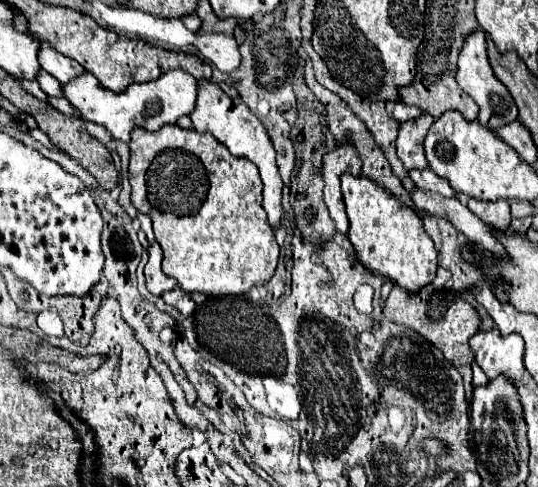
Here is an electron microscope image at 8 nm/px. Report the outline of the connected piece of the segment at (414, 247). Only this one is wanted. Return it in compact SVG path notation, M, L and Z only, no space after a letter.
M343 173L341 191L349 217L347 237L355 249L357 261L365 265L367 271L375 271L375 275L391 279L409 293L417 293L421 287L429 285L435 279L439 253L433 245L433 239L425 233L423 221L415 209L399 203L399 199L363 175L353 177Z

